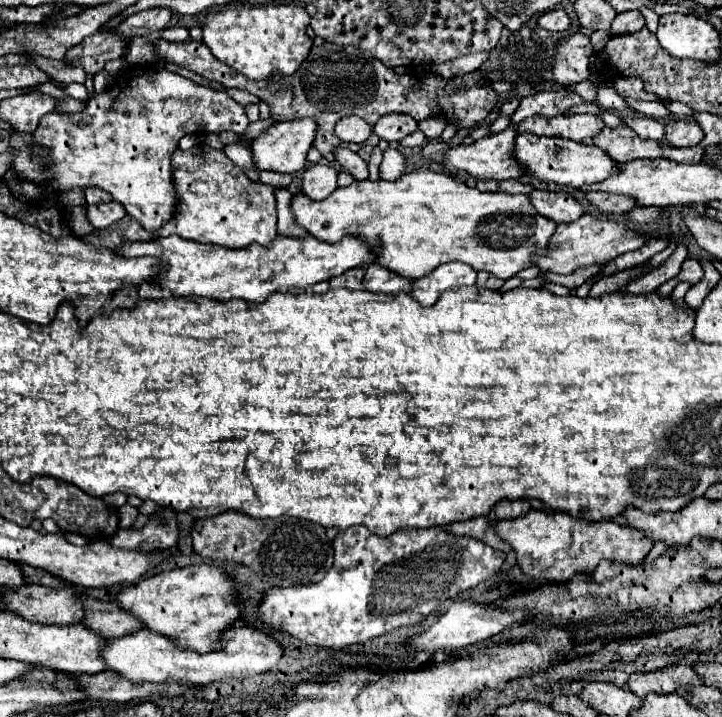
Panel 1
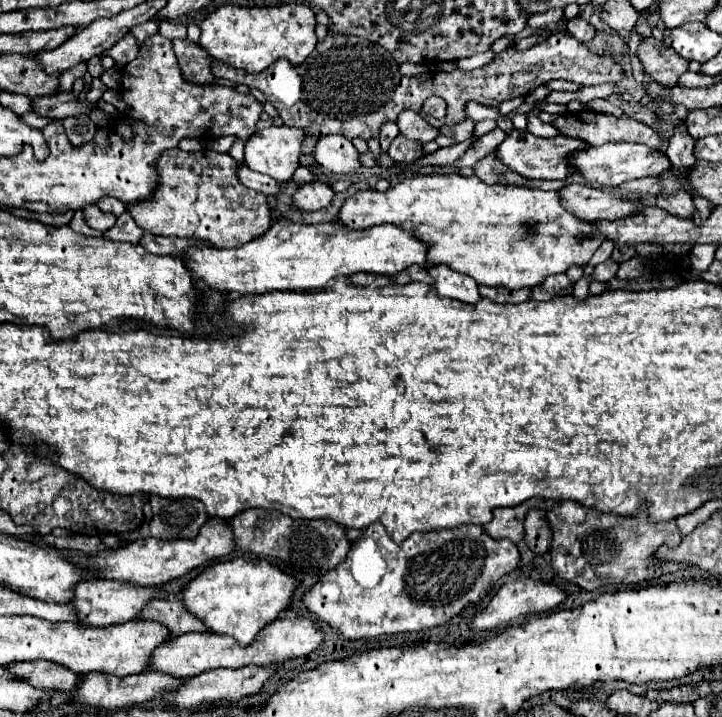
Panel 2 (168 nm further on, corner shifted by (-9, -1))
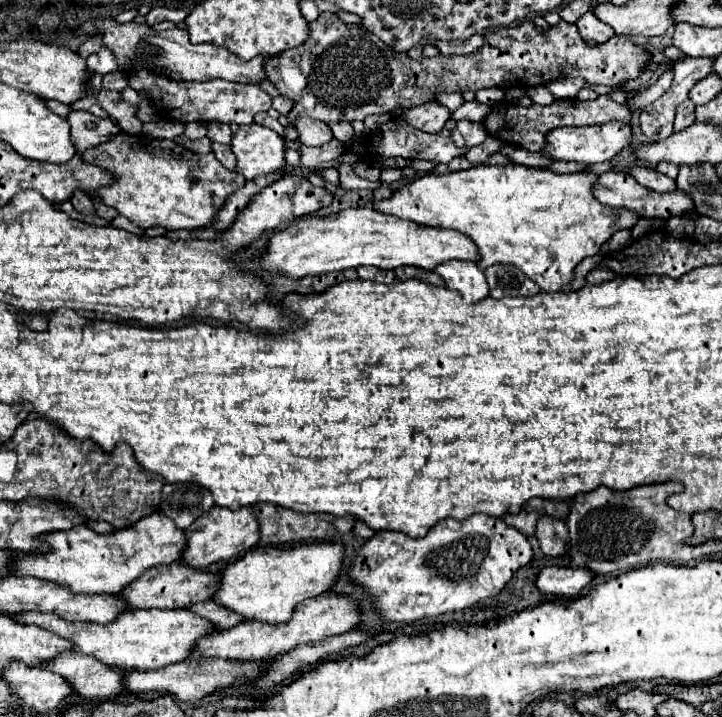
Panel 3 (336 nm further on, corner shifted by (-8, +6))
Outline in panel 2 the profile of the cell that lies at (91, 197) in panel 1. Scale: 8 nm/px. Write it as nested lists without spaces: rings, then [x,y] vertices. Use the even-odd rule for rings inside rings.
[[[103,197],[103,199],[99,199],[99,203],[97,203],[97,205],[101,207],[101,211],[105,211],[105,213],[113,213],[115,217],[119,217],[121,213],[125,213],[125,205],[123,205],[119,199]]]

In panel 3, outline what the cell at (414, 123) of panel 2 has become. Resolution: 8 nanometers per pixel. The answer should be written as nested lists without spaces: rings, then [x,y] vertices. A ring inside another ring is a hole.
[[[430,102],[430,104],[424,104],[424,106],[414,106],[414,108],[406,108],[402,112],[402,118],[422,130],[422,132],[428,132],[428,134],[438,134],[442,132],[446,120],[450,118],[450,110],[438,102]]]

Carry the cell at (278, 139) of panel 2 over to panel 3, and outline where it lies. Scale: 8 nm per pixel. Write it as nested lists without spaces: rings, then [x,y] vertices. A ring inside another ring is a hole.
[[[260,124],[240,126],[240,130],[232,138],[230,148],[236,154],[238,172],[246,180],[278,172],[286,166],[284,138]]]

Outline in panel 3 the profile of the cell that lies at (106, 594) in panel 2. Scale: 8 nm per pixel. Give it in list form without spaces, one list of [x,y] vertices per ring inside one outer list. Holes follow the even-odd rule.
[[[172,562],[146,570],[138,580],[130,582],[116,596],[126,604],[128,610],[148,610],[148,608],[186,608],[186,604],[196,604],[210,600],[218,590],[218,574],[208,574],[202,570],[186,568],[184,564]]]

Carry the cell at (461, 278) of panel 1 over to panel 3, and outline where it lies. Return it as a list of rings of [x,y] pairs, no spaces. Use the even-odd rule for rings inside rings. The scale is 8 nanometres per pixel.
[[[448,260],[436,266],[436,272],[442,276],[444,284],[450,290],[456,290],[466,298],[466,304],[476,304],[488,296],[486,278],[470,260]]]

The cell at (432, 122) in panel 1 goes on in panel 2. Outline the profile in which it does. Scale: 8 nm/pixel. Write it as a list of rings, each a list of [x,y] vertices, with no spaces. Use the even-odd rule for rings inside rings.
[[[463,119],[459,123],[453,123],[453,125],[443,125],[439,131],[447,137],[453,137],[455,141],[465,141],[473,135],[473,129],[475,129],[475,121],[473,119]]]

